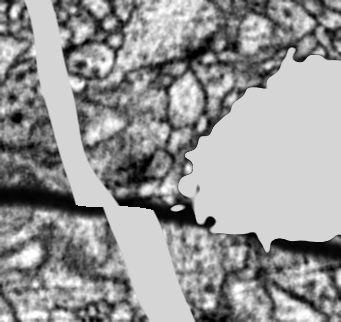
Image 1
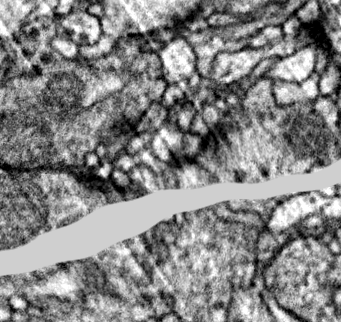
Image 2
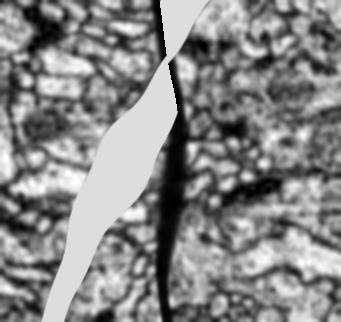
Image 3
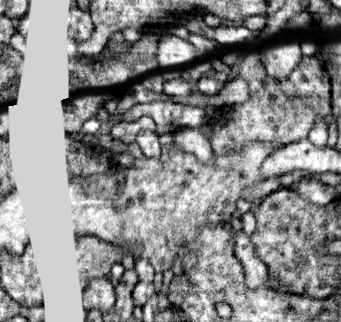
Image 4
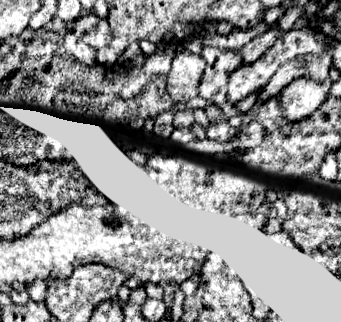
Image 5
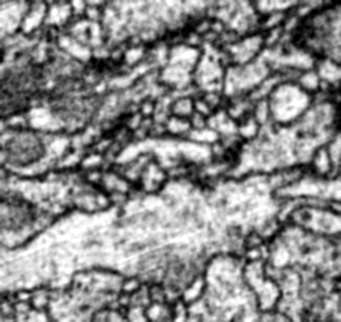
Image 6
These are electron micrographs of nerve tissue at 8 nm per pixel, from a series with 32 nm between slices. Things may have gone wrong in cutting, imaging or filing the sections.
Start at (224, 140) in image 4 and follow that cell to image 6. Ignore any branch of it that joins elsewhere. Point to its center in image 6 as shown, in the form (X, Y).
(278, 147)

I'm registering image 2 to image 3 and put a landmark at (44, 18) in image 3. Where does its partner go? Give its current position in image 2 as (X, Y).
(315, 18)

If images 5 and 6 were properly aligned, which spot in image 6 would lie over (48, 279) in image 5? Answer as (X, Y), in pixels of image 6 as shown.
(48, 286)

